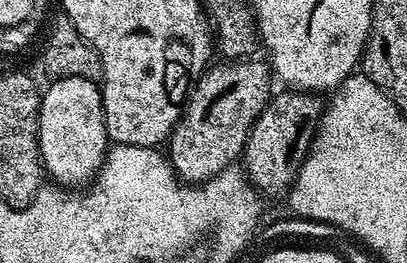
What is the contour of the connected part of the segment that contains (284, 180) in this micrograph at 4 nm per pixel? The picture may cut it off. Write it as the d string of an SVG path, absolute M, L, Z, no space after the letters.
M277 92L269 100L262 115L258 115L252 130L248 132L242 154L245 169L243 172L247 180L252 188L265 198L276 197L279 193L280 196L287 194L291 189L296 173L300 170L304 157L312 145L312 140L316 138L316 130L320 127L320 119L324 116L326 108L325 102L315 93L284 92L288 93Z

